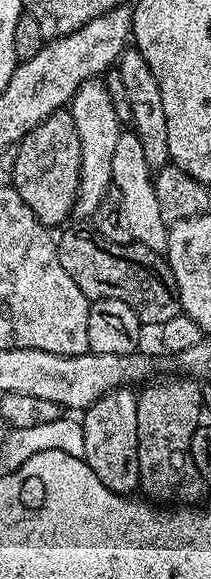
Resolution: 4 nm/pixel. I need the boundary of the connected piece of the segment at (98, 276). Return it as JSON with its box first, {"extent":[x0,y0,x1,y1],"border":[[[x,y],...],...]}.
{"extent":[56,228,182,328],"border":[[[85,228],[85,230],[68,229],[61,229],[56,238],[58,260],[62,260],[62,268],[66,268],[70,280],[74,280],[74,284],[78,284],[78,288],[82,288],[82,292],[89,300],[99,300],[101,298],[122,300],[126,304],[130,304],[130,308],[134,308],[134,312],[145,327],[159,328],[164,325],[166,320],[174,320],[174,316],[178,316],[182,312],[180,293],[176,287],[172,269],[168,267],[163,253],[140,246],[136,241],[114,244],[91,228]]]}

